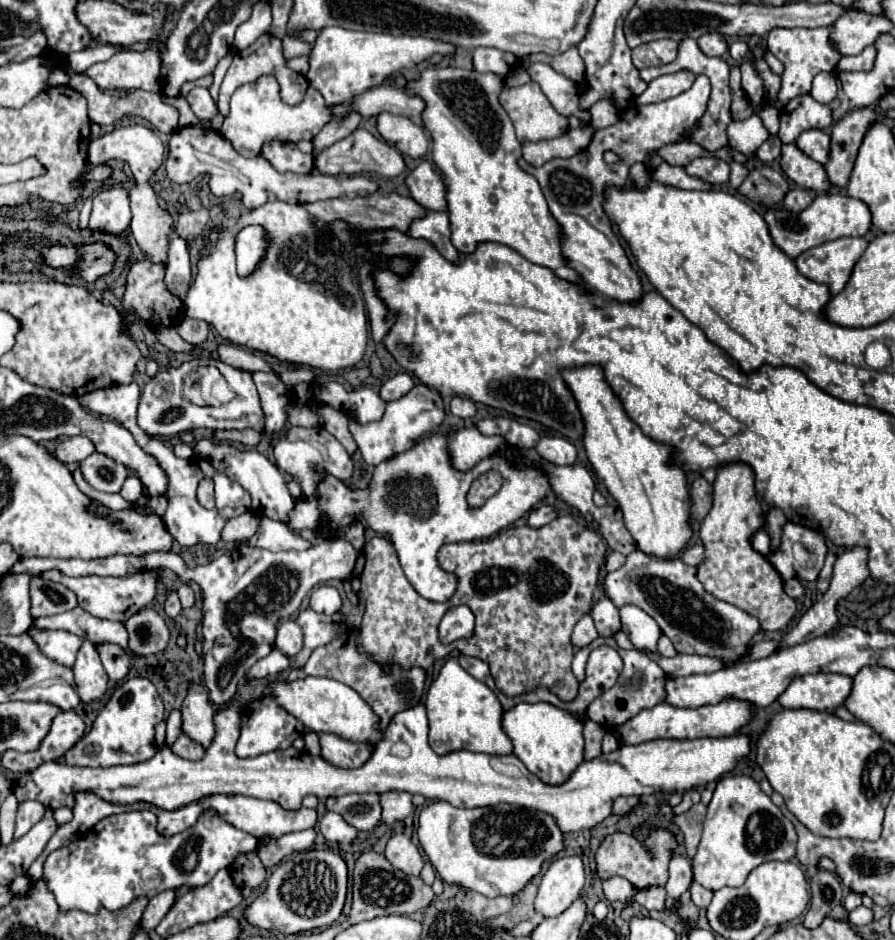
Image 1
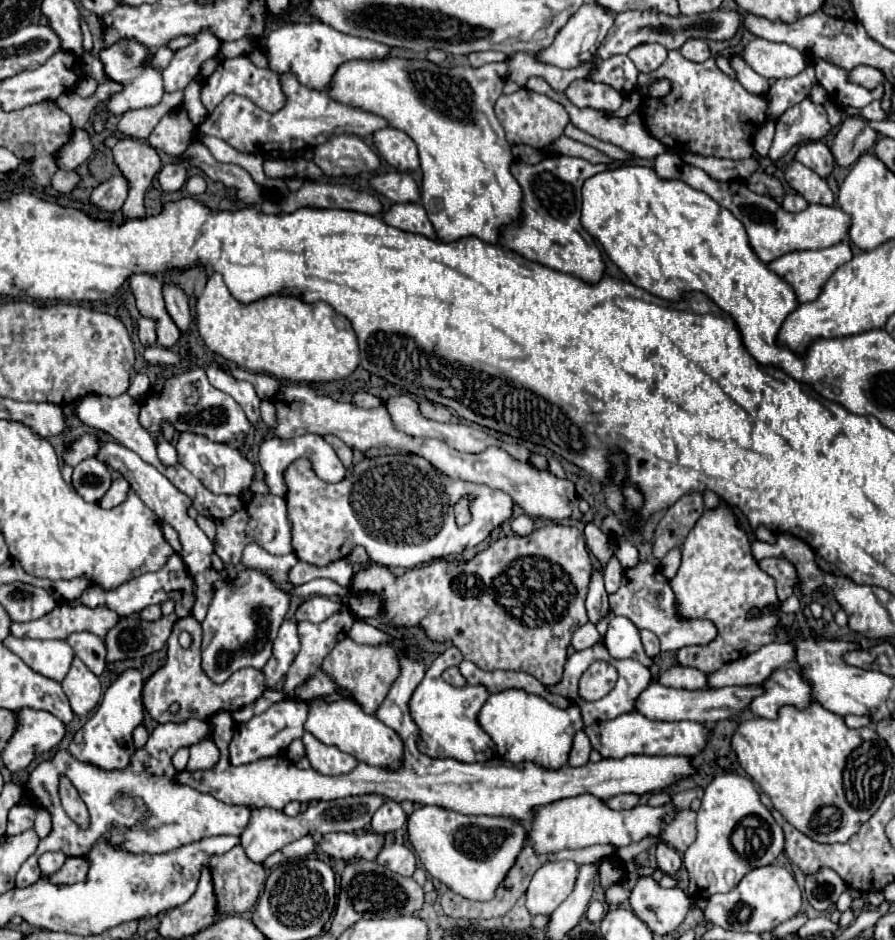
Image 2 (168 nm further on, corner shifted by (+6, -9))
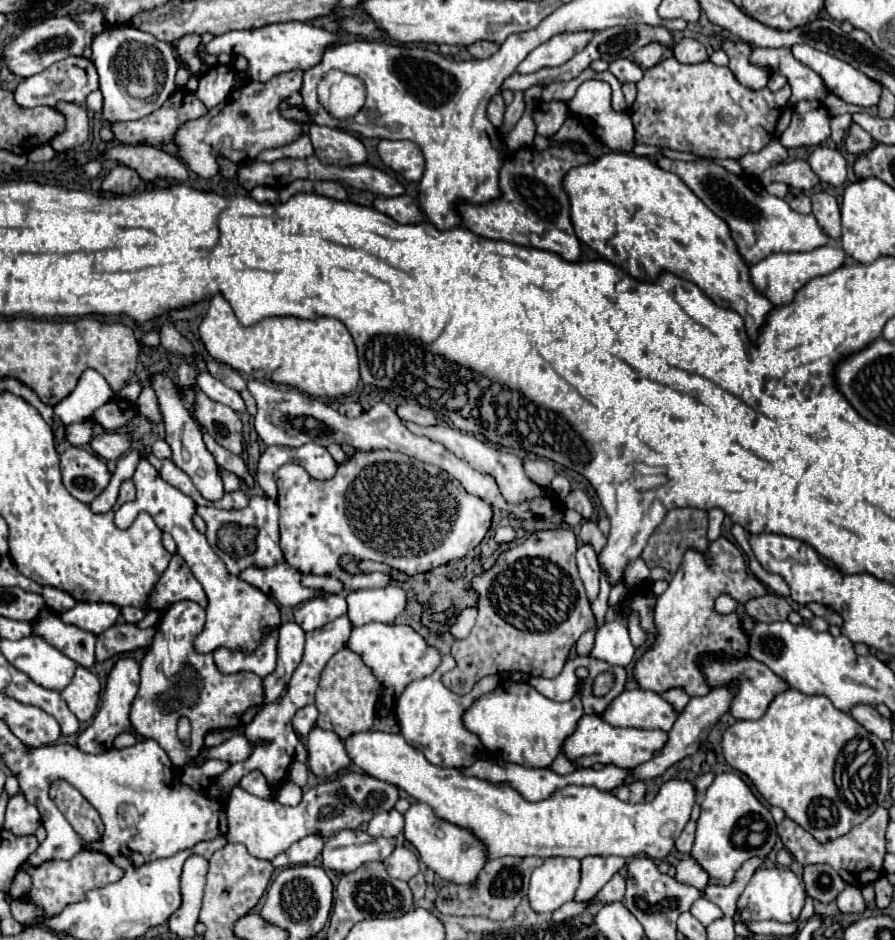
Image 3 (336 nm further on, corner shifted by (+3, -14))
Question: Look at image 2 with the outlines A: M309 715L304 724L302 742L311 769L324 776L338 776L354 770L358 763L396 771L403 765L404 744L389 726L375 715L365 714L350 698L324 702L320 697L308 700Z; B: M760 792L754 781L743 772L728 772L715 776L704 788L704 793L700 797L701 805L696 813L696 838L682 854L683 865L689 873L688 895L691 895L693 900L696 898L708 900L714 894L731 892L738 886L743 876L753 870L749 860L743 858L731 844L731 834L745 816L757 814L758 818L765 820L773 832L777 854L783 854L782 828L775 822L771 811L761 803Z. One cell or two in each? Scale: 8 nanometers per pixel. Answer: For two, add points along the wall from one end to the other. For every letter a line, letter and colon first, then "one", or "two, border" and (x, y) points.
A: two, border (304, 731), (309, 731), (324, 743), (336, 745), (349, 753), (358, 762)
B: one

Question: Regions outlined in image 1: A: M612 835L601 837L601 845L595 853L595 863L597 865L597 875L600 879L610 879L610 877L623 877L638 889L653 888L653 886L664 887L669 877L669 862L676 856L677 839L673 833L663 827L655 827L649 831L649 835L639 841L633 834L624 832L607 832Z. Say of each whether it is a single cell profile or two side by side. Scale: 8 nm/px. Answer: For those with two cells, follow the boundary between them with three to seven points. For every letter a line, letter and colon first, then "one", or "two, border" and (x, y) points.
A: one

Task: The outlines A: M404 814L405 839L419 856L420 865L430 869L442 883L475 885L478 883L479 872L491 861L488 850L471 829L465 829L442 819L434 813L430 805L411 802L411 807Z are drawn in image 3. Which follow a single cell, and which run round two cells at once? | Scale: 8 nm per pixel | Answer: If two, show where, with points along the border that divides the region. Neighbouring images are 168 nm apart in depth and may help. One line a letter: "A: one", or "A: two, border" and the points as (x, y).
A: one

